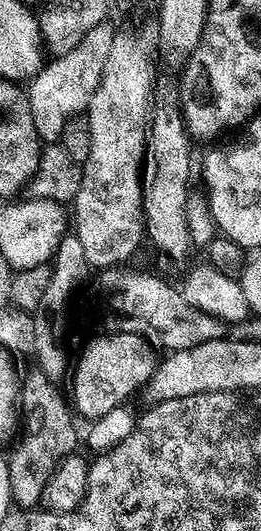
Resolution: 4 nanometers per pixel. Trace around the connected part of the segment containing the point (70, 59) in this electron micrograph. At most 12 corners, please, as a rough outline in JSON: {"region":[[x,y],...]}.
{"region":[[93,26],[25,91],[40,141],[86,113],[117,28]]}

